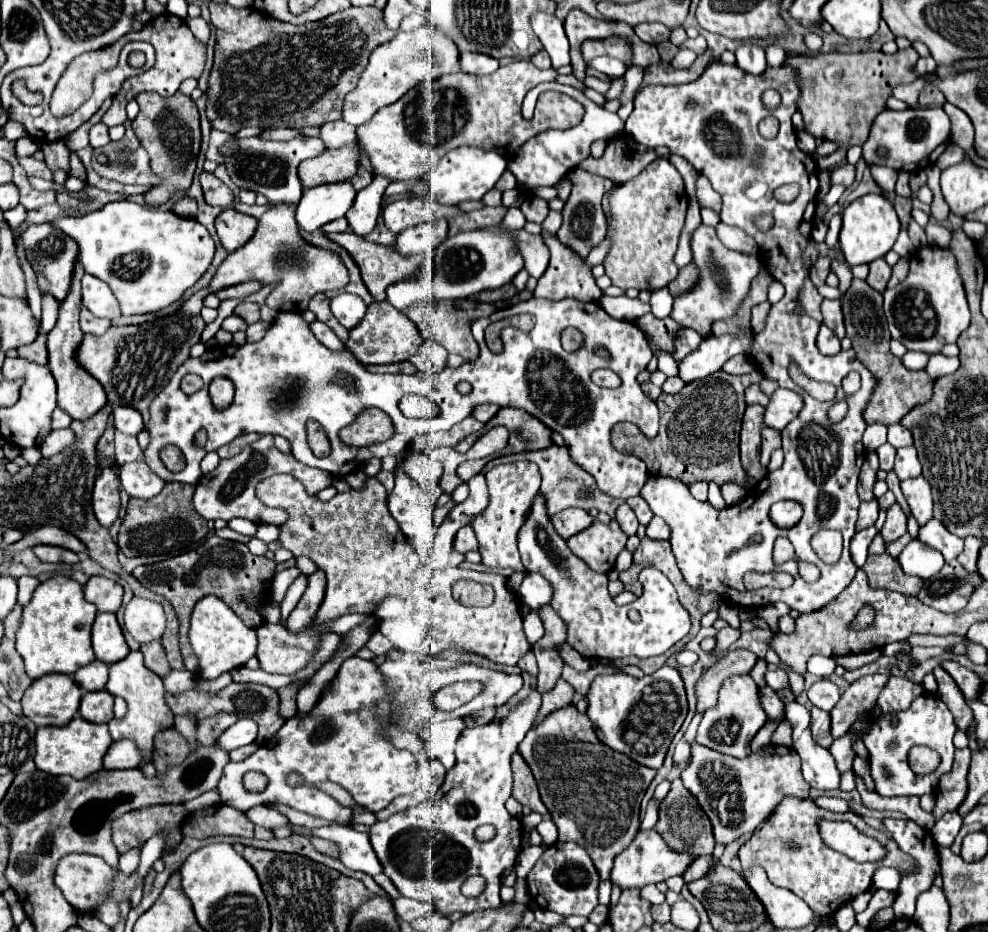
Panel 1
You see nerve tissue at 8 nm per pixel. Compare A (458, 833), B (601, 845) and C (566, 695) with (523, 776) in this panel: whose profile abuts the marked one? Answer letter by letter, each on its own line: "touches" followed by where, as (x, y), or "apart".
A: touches (511, 773)
B: touches (535, 781)
C: apart

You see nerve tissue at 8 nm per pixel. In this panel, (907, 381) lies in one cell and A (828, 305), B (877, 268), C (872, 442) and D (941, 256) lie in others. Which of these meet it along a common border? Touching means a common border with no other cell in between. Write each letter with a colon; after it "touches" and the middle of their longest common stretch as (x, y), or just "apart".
A: touches (843, 318)
B: touches (872, 287)
C: touches (878, 422)
D: touches (885, 316)

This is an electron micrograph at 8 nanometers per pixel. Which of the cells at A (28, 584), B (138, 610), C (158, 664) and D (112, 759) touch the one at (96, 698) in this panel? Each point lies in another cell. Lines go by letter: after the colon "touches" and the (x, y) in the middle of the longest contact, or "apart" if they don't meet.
A: apart
B: apart
C: apart
D: apart

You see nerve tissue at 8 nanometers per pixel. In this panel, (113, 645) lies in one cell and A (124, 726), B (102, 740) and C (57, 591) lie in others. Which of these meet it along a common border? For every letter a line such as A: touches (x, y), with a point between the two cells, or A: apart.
A: touches (120, 659)
B: apart
C: touches (90, 636)

